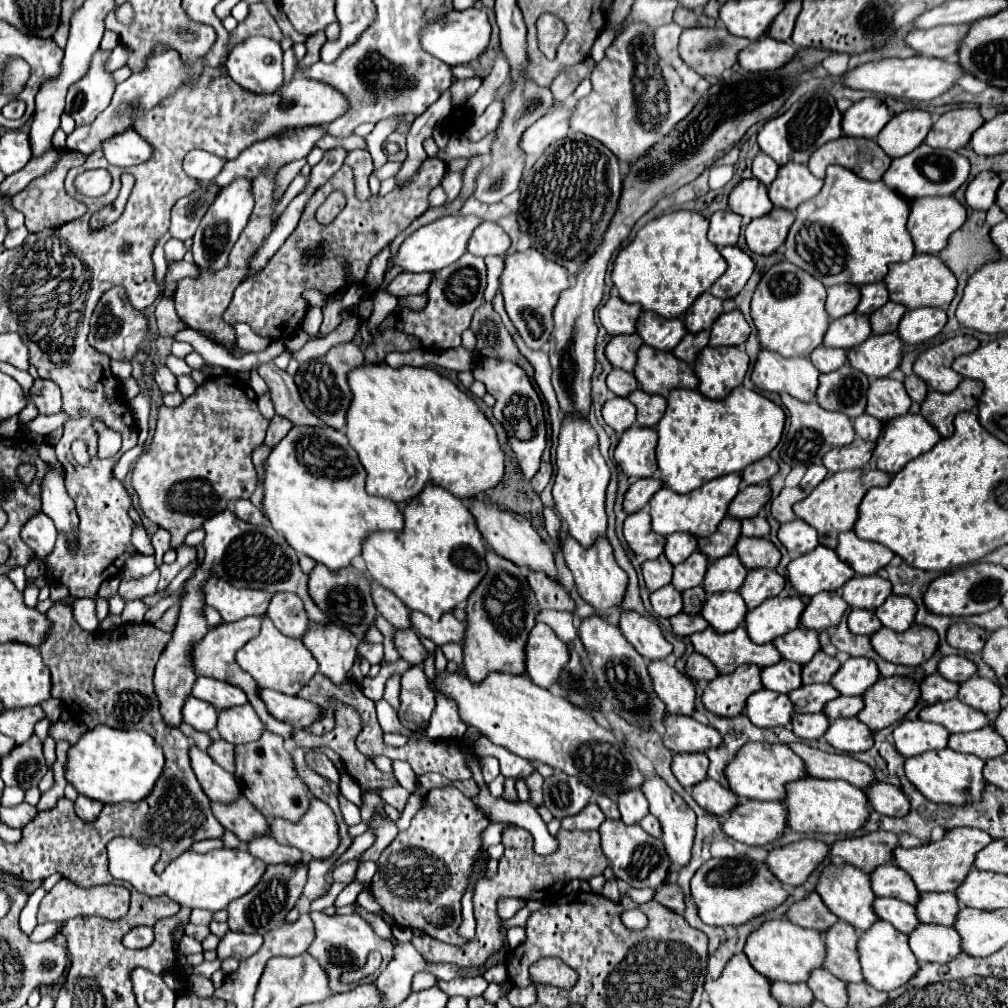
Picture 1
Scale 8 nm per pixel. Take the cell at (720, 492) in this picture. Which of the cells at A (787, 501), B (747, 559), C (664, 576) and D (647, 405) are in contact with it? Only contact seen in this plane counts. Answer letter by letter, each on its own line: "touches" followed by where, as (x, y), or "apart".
A: apart
B: apart
C: apart
D: apart

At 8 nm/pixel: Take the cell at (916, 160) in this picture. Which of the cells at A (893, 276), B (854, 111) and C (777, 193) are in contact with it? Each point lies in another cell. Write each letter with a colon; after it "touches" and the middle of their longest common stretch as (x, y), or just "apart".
A: apart
B: apart
C: apart

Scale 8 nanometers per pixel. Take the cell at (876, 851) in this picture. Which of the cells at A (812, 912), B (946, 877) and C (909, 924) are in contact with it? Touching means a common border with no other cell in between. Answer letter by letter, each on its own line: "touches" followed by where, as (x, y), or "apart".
A: apart
B: touches (894, 852)
C: apart

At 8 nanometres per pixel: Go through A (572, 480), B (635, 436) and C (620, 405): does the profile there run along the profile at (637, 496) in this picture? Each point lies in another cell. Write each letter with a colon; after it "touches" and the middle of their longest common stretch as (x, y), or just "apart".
A: apart
B: touches (646, 477)
C: apart

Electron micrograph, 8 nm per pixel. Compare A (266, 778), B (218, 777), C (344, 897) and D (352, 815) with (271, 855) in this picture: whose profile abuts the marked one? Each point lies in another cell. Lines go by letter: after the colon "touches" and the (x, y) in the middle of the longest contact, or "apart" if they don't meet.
A: apart
B: apart
C: apart
D: apart

